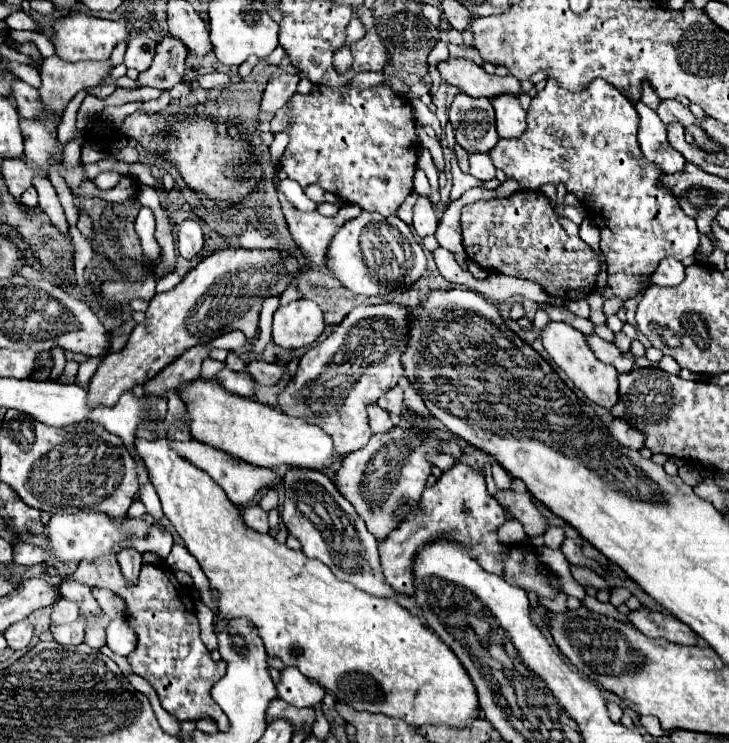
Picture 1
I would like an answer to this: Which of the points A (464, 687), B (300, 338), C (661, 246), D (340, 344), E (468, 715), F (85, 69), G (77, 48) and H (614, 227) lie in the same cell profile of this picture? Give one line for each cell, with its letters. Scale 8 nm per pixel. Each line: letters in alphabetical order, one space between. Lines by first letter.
A E
B
C H
D
F
G

